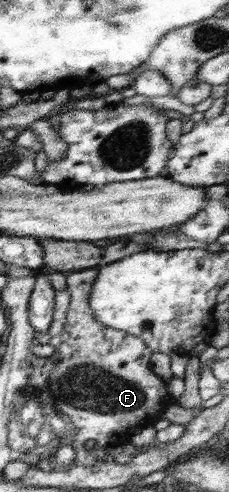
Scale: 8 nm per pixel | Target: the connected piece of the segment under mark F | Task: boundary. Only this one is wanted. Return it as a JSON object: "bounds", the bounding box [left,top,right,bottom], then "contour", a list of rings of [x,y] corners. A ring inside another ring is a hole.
{"bounds":[50,267,175,469],"contour":[[[98,267],[66,273],[71,298],[65,322],[69,337],[50,356],[56,363],[50,371],[50,392],[58,410],[67,414],[75,426],[74,436],[69,439],[76,456],[68,464],[69,469],[102,463],[96,450],[115,444],[117,436],[129,428],[154,425],[159,414],[175,402],[168,394],[168,382],[152,370],[152,352],[146,343],[106,326],[93,314],[89,301],[99,273]],[[87,440],[96,441],[92,450],[84,445]]]}

